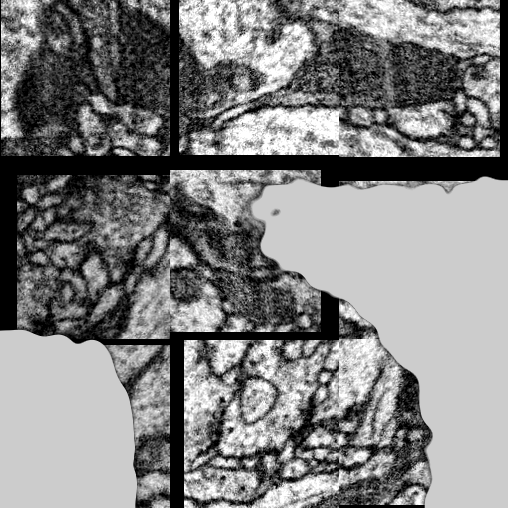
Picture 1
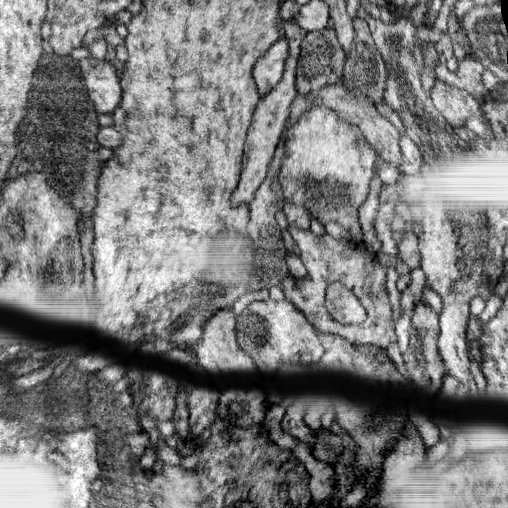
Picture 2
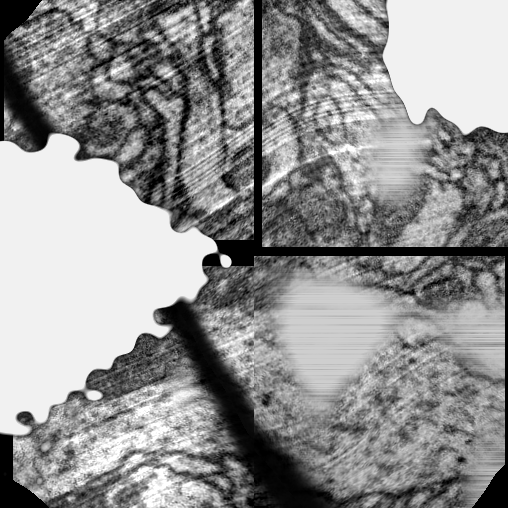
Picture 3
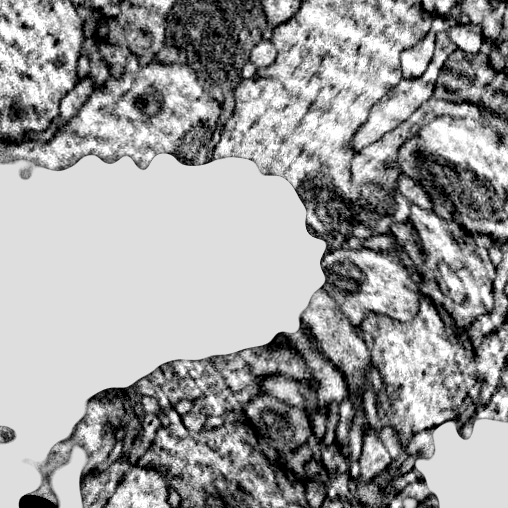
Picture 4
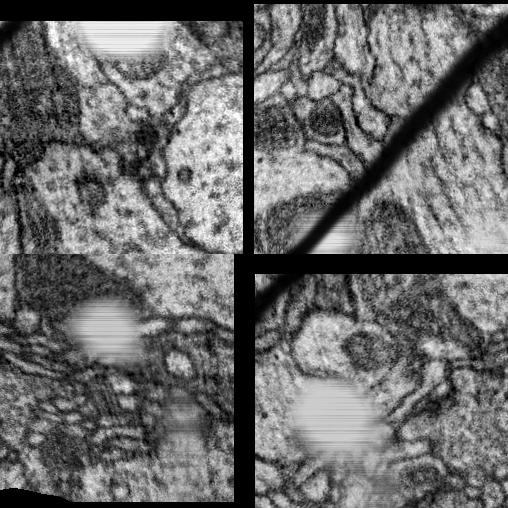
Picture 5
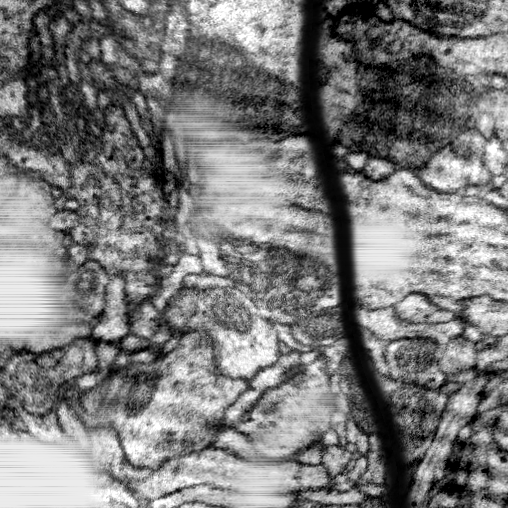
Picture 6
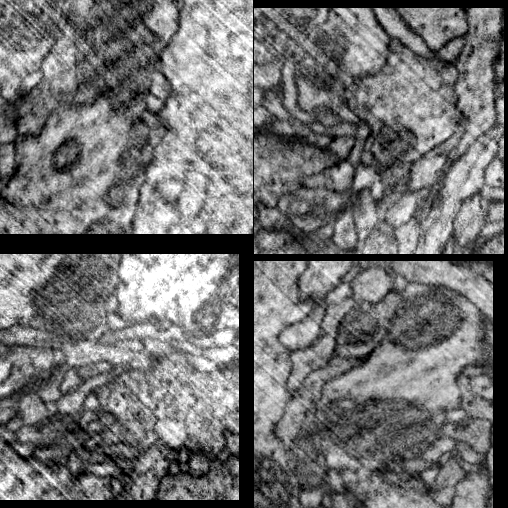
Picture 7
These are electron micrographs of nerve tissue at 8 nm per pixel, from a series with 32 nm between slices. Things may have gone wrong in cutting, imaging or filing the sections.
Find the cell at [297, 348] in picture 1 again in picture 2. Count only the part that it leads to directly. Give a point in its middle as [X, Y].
[296, 268]

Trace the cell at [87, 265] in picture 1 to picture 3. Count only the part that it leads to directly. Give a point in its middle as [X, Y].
[130, 151]

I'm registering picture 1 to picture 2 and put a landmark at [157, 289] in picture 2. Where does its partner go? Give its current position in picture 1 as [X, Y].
[197, 185]

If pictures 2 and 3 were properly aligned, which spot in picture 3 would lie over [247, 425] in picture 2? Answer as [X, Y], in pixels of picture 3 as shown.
[92, 117]

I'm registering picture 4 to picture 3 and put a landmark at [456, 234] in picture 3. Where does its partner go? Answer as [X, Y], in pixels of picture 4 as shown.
[486, 127]

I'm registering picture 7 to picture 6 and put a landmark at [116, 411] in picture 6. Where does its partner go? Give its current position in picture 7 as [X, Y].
[405, 158]

